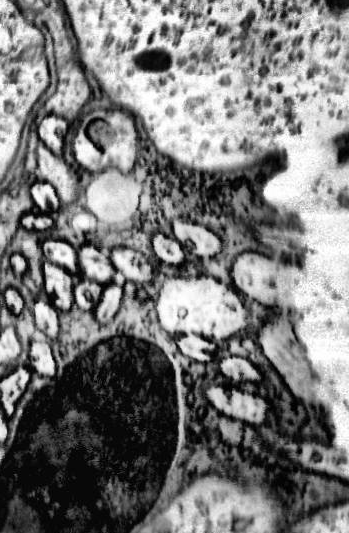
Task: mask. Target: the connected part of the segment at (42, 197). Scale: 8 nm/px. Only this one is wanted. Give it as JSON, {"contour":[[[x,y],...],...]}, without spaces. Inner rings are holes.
{"contour":[[[41,180],[33,182],[31,188],[29,188],[29,194],[31,194],[35,206],[37,206],[43,214],[53,214],[53,212],[57,212],[57,208],[59,208],[59,198],[57,198],[57,194],[55,194],[55,188],[53,188],[49,182],[41,182]]]}

